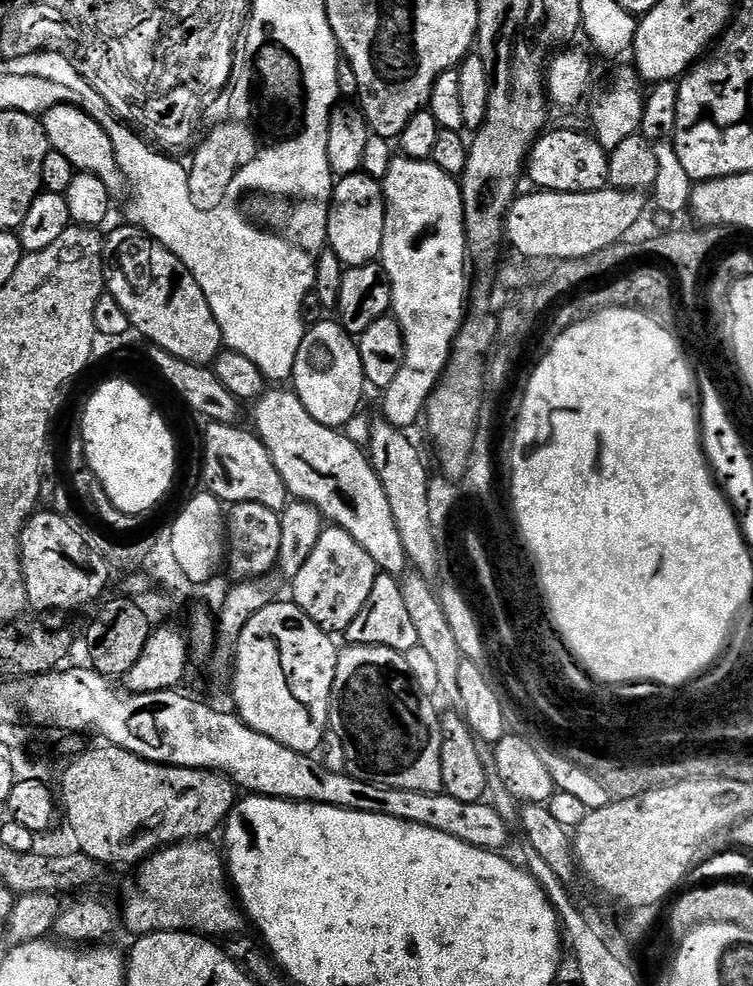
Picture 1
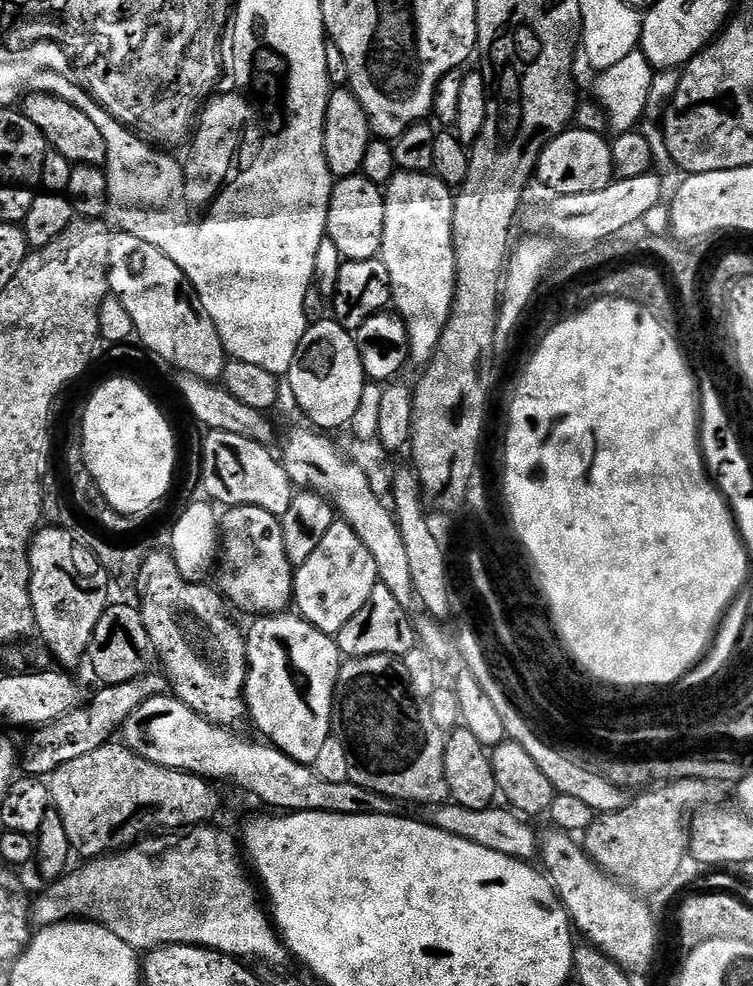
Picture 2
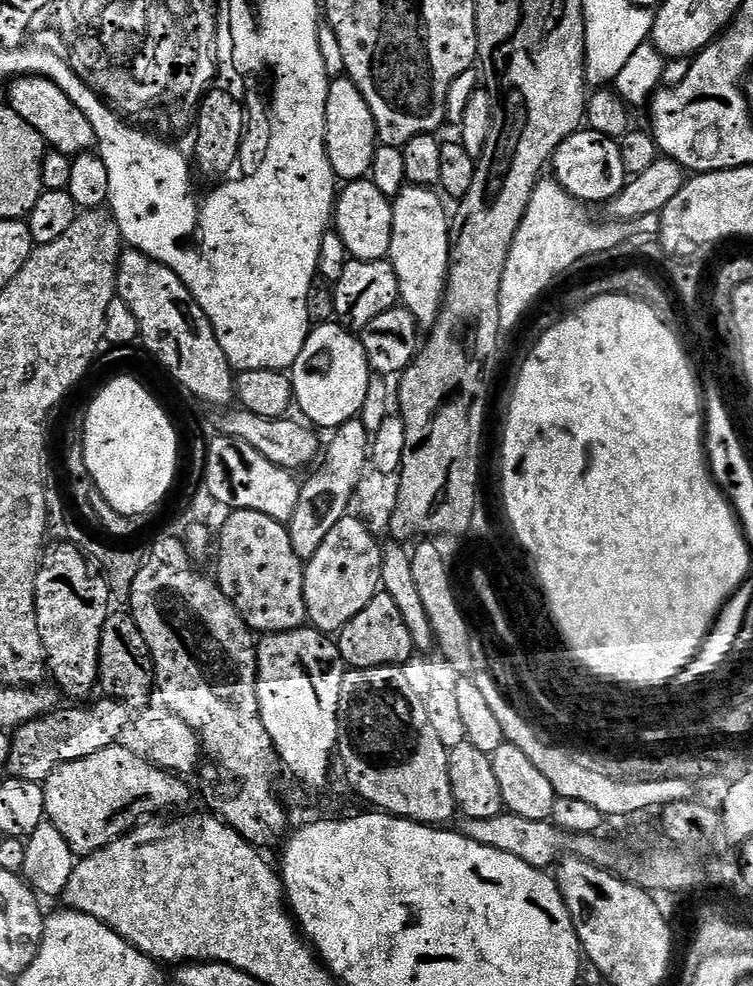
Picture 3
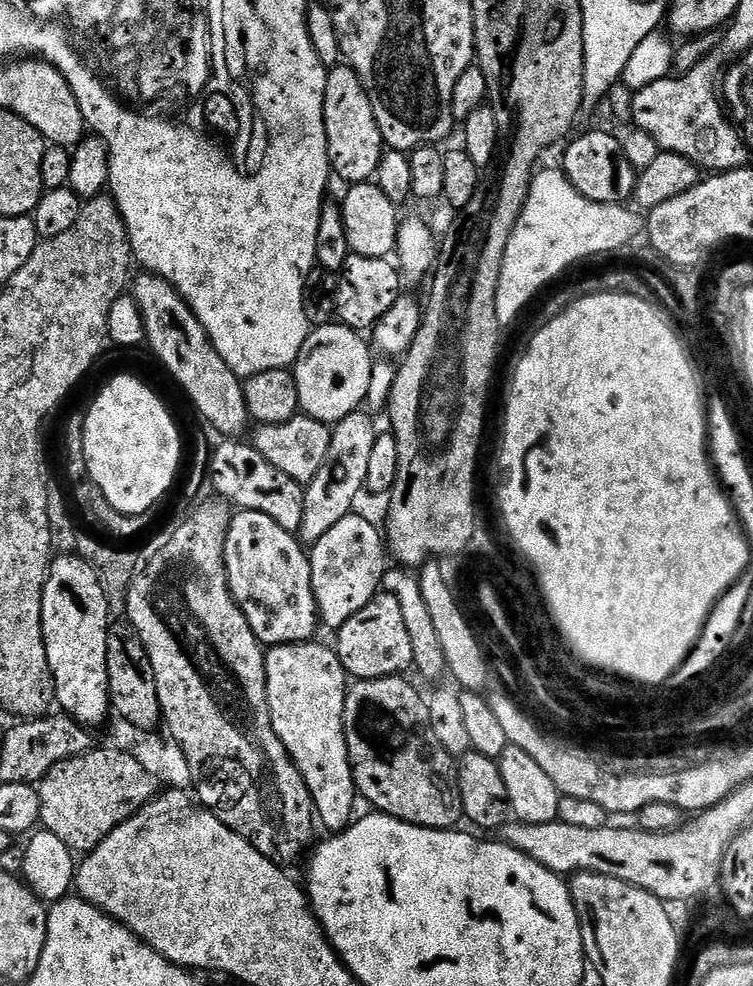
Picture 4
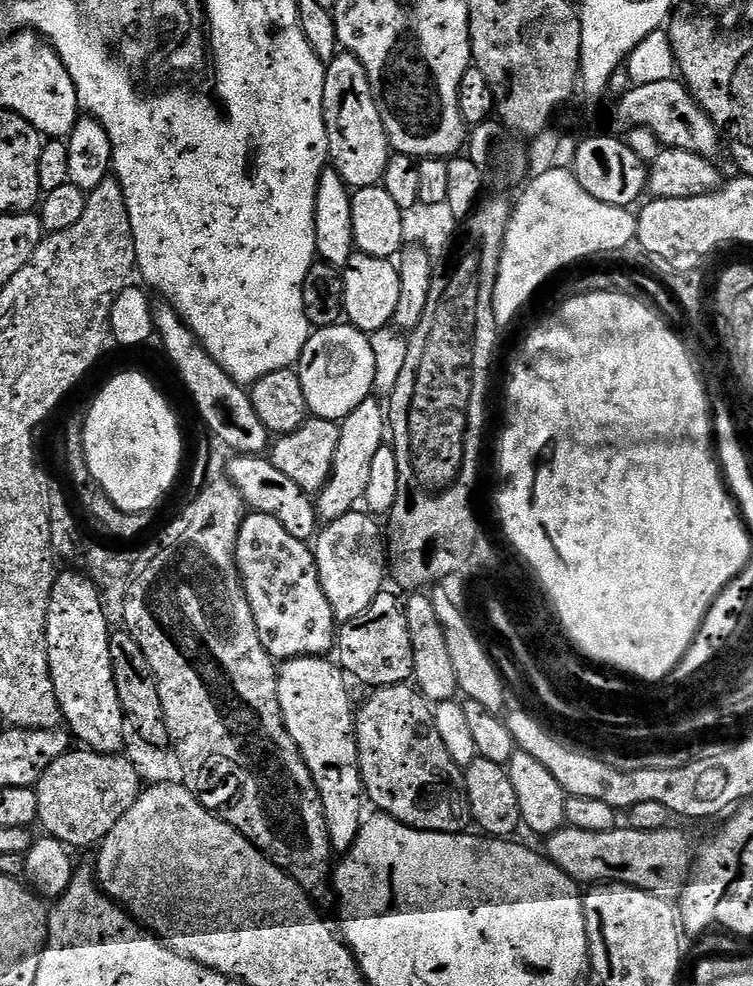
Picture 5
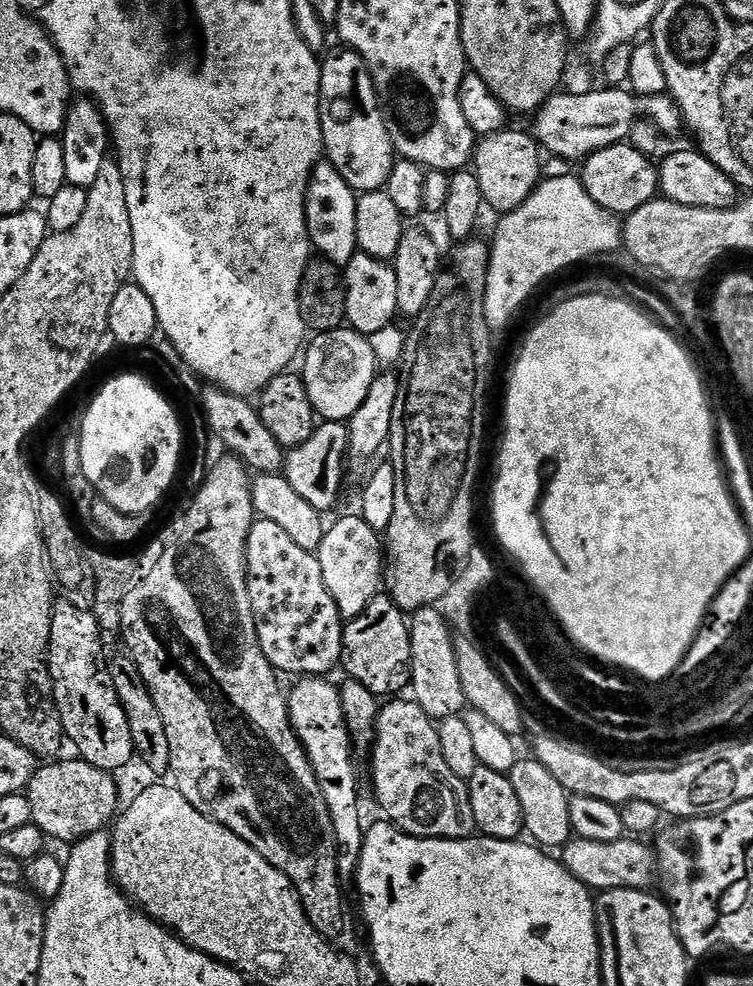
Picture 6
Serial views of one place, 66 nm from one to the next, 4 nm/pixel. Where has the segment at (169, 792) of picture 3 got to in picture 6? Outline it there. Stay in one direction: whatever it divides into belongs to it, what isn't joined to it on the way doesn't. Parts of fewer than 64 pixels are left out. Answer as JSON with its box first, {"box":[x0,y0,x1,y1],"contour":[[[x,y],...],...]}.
{"box":[26,758,120,844],"contour":[[[81,758],[73,759],[41,765],[26,789],[32,823],[38,825],[49,839],[66,844],[101,831],[104,824],[111,823],[120,806],[115,777]]]}

